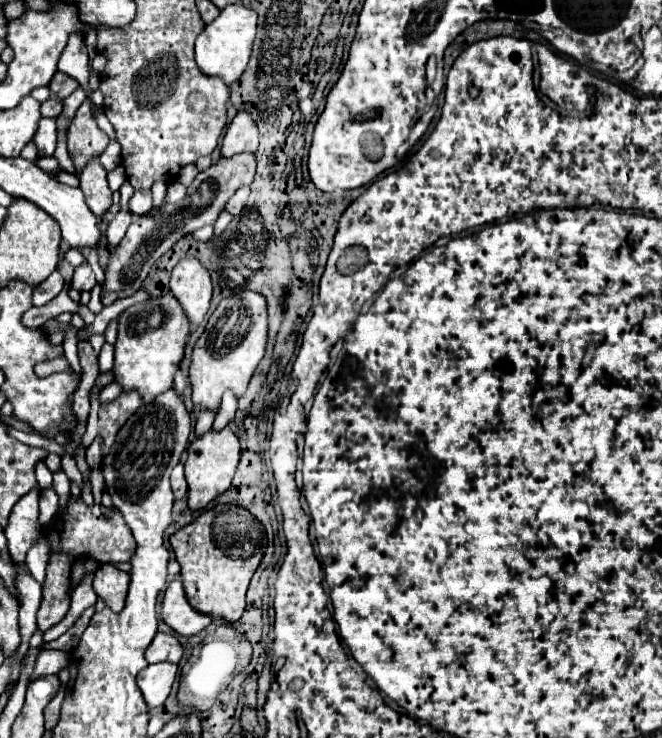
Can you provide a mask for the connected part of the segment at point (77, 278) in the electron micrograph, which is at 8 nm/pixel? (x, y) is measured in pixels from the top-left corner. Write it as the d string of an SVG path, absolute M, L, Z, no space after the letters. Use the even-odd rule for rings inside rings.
M88 262L80 264L80 266L76 268L76 272L74 272L72 288L76 288L76 290L82 292L82 290L92 290L94 284L96 284L96 280L94 280L94 272L92 272L90 264L88 264Z

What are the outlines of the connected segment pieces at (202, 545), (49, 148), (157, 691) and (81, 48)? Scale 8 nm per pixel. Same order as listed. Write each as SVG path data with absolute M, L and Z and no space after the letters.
M214 506L202 512L192 524L180 528L170 536L170 546L180 564L180 578L188 602L204 614L224 618L228 622L240 620L244 614L244 596L264 552L266 532L254 516L226 516L226 506Z
M42 118L38 132L34 136L34 144L38 148L38 156L52 156L56 150L56 120Z
M158 662L150 664L138 674L138 686L146 698L146 704L150 708L162 706L164 700L168 698L174 678L176 678L178 666L172 662Z
M76 34L70 36L68 46L62 52L58 70L68 74L68 76L72 76L72 78L76 78L78 84L90 96L90 86L88 86L88 72L90 72L90 68L88 68L88 52L86 52L84 40L80 36L76 36Z

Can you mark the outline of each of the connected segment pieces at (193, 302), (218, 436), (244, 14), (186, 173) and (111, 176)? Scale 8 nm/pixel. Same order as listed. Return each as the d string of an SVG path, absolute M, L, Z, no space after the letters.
M194 256L182 258L172 270L170 290L182 304L188 320L198 326L204 320L212 298L212 278L208 268Z
M230 424L224 430L208 430L202 436L194 438L192 444L188 446L188 460L184 464L188 480L188 508L204 510L214 498L226 492L232 484L238 462L240 462L240 442Z
M242 4L226 6L218 14L218 18L214 22L206 24L204 32L196 38L196 64L198 64L198 68L206 76L222 78L226 84L236 82L242 76L242 72L250 60L252 42L256 36L256 20L258 20L258 14Z
M186 164L182 170L180 170L180 174L178 174L178 180L184 184L184 186L188 186L194 178L196 178L196 174L198 174L198 168L196 168L196 164Z
M116 166L114 170L108 172L107 180L110 190L112 190L112 192L118 192L118 188L120 188L120 186L124 184L124 180L126 180L124 168L122 168L122 166Z

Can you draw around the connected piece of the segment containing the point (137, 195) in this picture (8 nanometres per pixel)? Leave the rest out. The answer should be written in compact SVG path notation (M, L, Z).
M138 190L130 198L130 212L136 216L144 216L152 210L152 194L150 190Z

